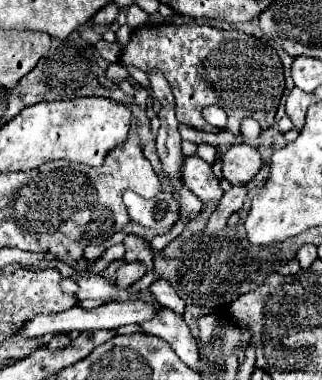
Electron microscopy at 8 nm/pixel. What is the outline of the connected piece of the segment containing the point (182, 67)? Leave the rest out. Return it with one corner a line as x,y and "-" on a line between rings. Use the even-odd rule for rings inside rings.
145,24
131,32
131,40
121,50
119,62
125,66
135,66
143,72
159,70
167,78
173,96
175,96
175,116
181,124
187,124
201,132
221,132
219,128
205,122
201,110
209,104
217,104
227,112
227,132
239,134
241,120
253,118
259,122
261,128
269,128
273,124
279,100
285,90
285,76
283,64
275,52
275,48
251,34
239,30
217,30
205,24

